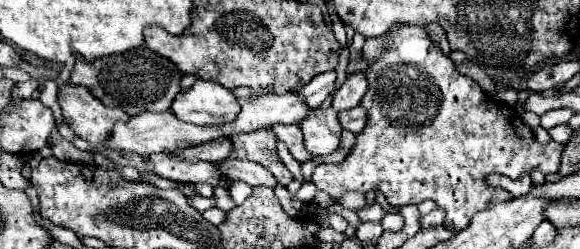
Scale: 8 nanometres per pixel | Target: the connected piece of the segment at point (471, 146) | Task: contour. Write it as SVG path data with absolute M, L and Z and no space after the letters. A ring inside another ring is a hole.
M402 25L382 37L366 39L362 53L372 61L366 71L368 91L360 101L360 107L366 109L368 123L356 135L356 143L342 163L322 163L312 173L312 183L320 191L326 191L332 199L350 189L358 189L362 193L380 191L386 195L388 203L396 207L418 205L426 199L434 199L436 205L446 211L446 225L454 227L456 233L466 227L474 213L508 201L506 191L486 185L486 175L500 173L508 177L522 177L534 169L540 169L542 173L558 171L564 145L554 139L538 143L530 127L522 123L512 107L502 101L488 101L482 87L472 77L458 73L454 61L440 51L426 29Z

